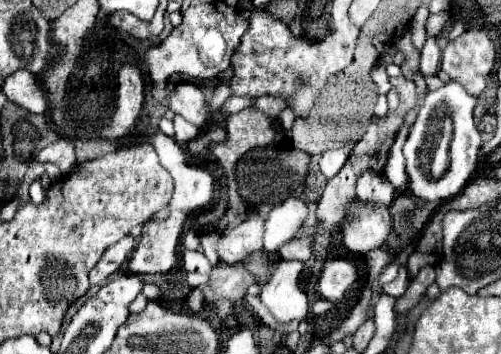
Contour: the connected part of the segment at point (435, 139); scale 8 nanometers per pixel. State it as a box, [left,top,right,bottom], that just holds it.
[404,81,482,201]

